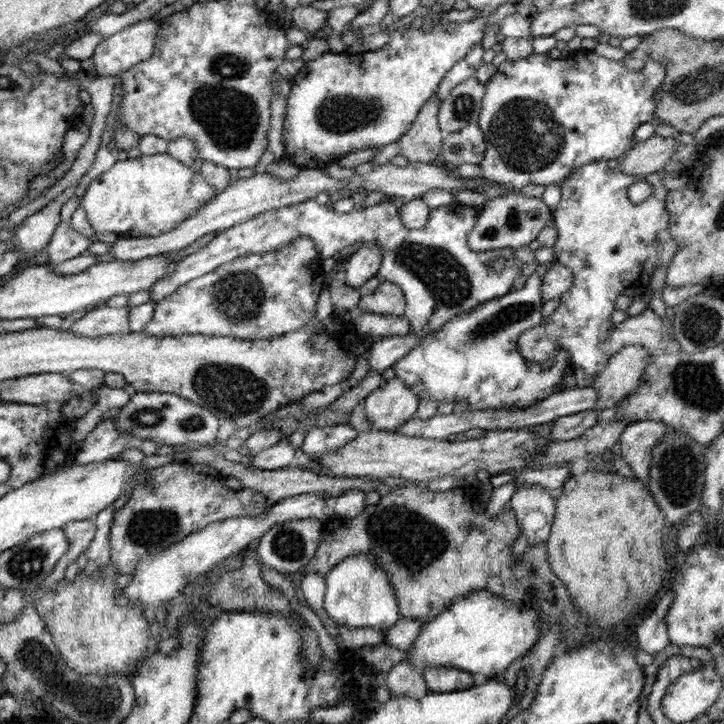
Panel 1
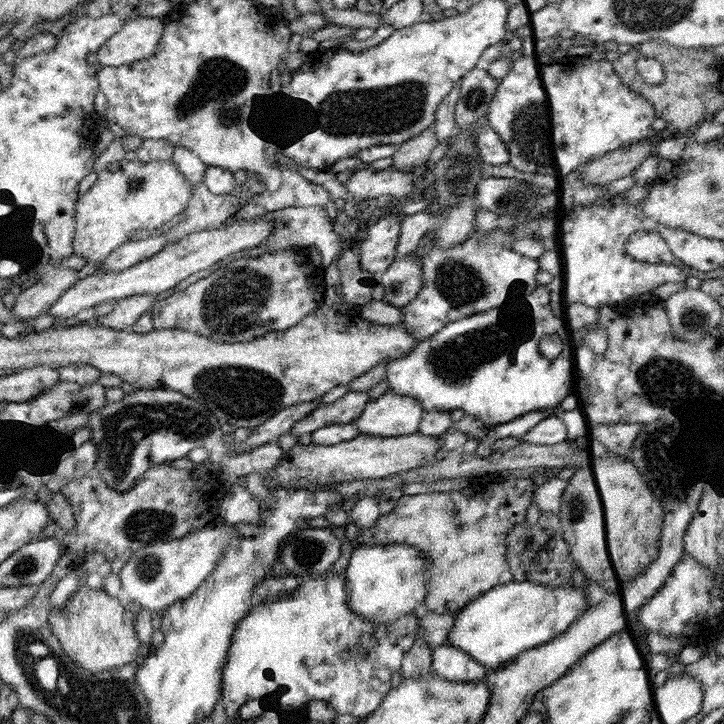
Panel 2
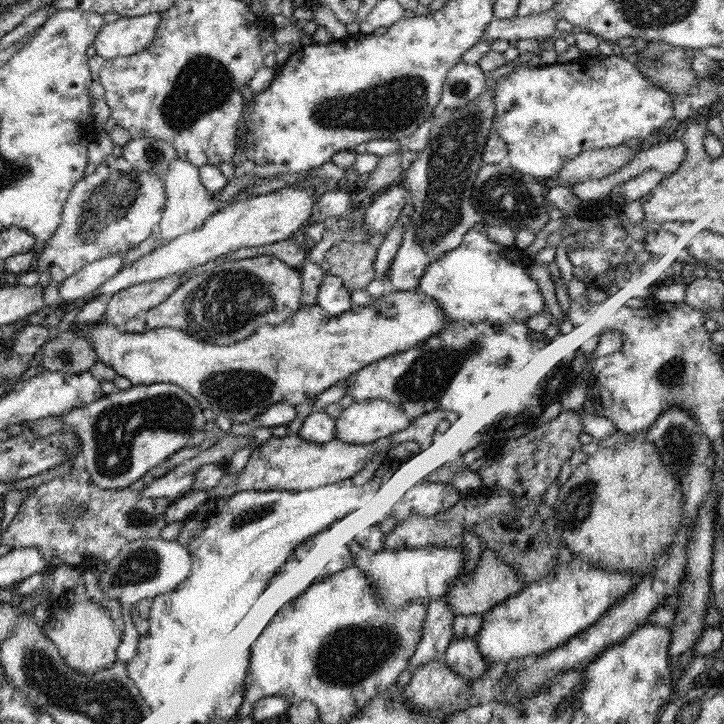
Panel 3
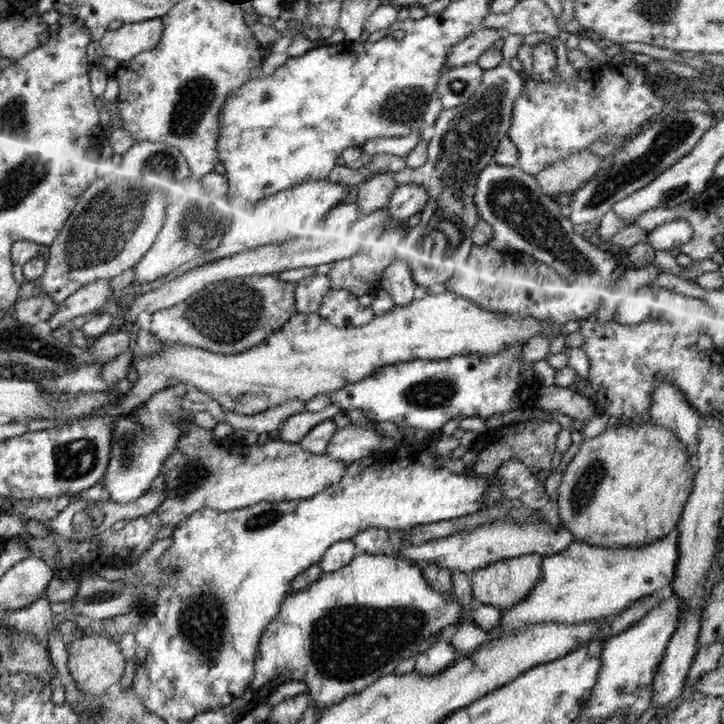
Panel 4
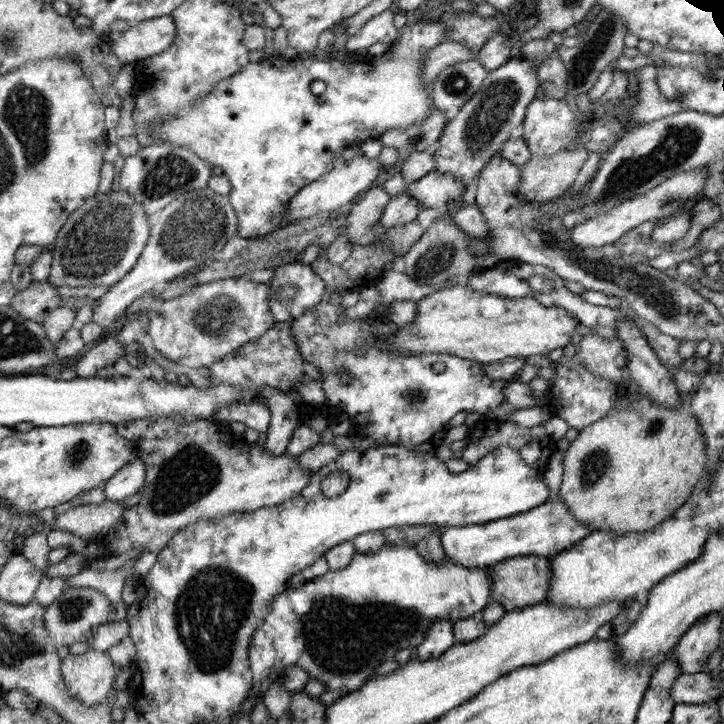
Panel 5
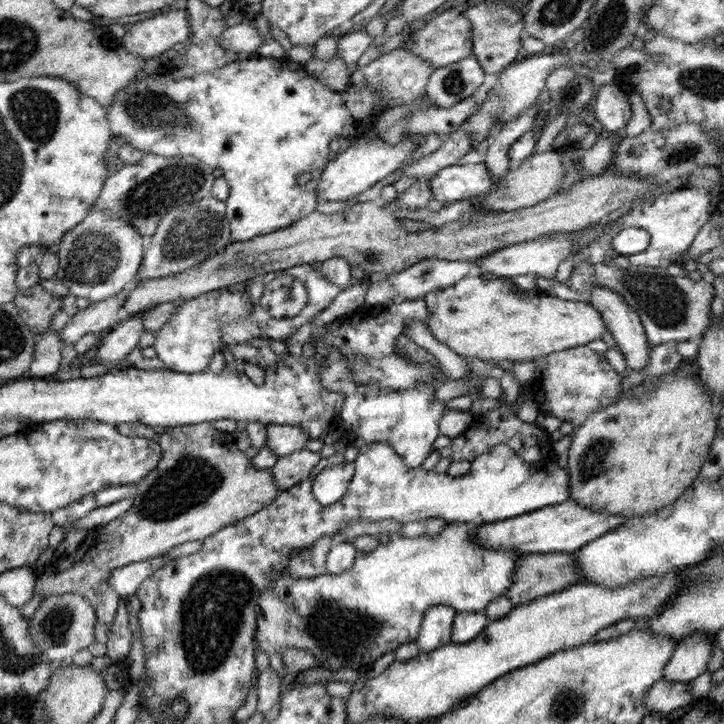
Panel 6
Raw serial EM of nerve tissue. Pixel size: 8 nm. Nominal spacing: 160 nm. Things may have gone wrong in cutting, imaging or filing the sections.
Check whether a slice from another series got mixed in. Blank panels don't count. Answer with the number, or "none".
none

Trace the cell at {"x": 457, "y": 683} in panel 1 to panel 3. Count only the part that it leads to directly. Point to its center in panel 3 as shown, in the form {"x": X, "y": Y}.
{"x": 463, "y": 656}

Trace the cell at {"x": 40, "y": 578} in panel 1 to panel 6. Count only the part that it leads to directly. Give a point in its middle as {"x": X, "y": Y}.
{"x": 17, "y": 587}

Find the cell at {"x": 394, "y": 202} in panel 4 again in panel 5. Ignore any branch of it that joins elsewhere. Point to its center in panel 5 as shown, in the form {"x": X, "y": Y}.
{"x": 435, "y": 191}

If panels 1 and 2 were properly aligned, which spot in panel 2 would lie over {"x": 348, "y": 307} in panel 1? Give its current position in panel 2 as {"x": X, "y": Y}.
{"x": 353, "y": 306}

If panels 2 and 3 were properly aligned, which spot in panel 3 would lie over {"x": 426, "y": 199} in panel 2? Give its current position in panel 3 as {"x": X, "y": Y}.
{"x": 413, "y": 194}

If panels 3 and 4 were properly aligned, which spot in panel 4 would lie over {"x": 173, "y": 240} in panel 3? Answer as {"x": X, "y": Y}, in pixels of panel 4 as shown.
{"x": 180, "y": 246}

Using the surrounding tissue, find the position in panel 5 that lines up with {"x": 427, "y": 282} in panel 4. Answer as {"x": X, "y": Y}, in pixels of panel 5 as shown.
{"x": 424, "y": 282}

